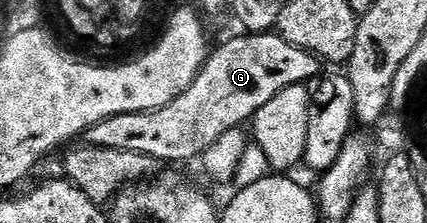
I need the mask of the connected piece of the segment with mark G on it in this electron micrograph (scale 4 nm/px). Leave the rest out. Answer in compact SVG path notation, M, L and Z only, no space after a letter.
M249 32L239 33L239 38L230 38L218 51L211 53L207 57L206 64L196 76L196 80L187 88L180 96L176 96L176 100L172 100L166 106L162 106L159 110L145 110L144 112L128 112L127 114L117 114L111 118L106 118L97 122L91 130L87 130L84 138L89 145L99 146L100 148L116 148L120 152L140 152L144 156L153 158L157 163L162 162L186 162L189 158L197 159L203 155L210 146L216 144L230 129L241 127L246 122L249 123L256 112L260 112L260 108L264 108L264 104L268 104L268 100L272 100L272 96L276 96L280 92L284 92L284 88L292 88L293 86L306 86L312 79L323 73L323 63L312 52L304 52L304 48L296 48L292 44L288 44L288 40L284 40L276 32L267 32L265 34L252 34Z

